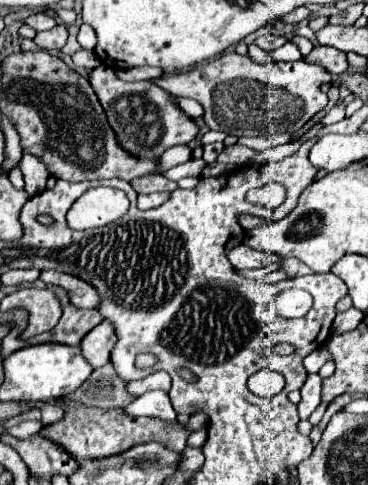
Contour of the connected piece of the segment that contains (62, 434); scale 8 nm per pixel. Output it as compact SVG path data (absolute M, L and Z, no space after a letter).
M64 405L66 413L64 419L58 423L51 423L44 426L40 435L44 439L50 439L54 443L58 443L64 451L68 451L78 463L80 461L96 461L96 459L106 459L112 455L120 455L136 445L142 443L152 443L158 441L162 443L166 449L170 451L184 451L186 449L186 439L190 435L190 431L186 429L184 423L176 423L176 425L166 425L164 421L156 419L156 417L136 417L136 421L132 421L130 417L122 415L120 409L110 409L110 411L100 411L100 409L88 409L82 405Z

